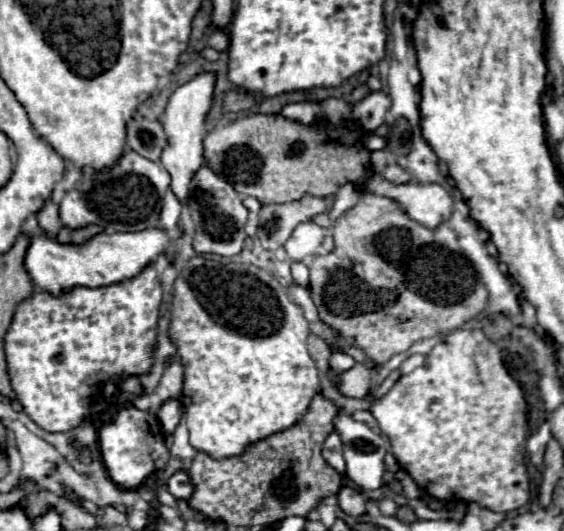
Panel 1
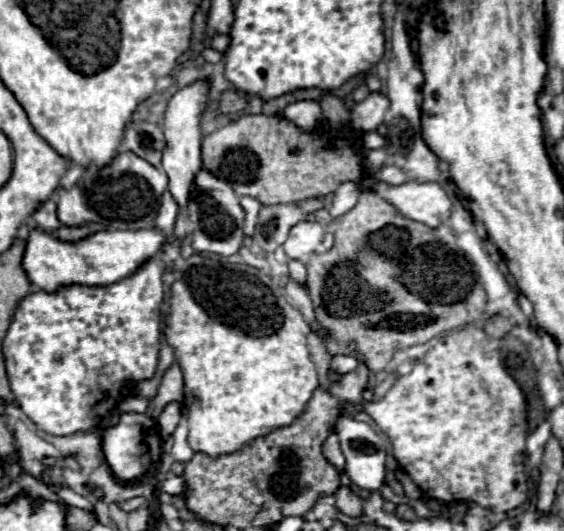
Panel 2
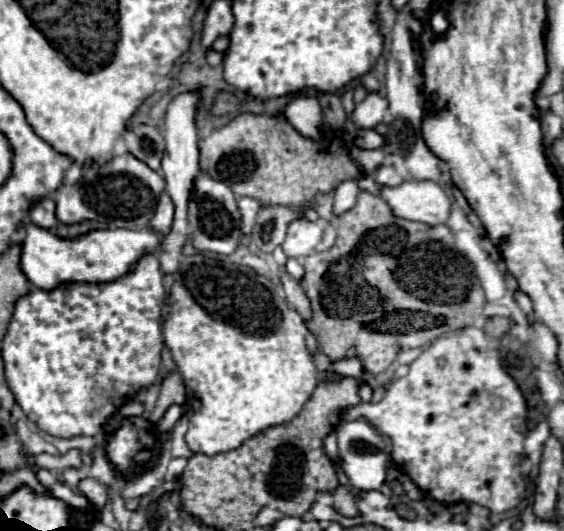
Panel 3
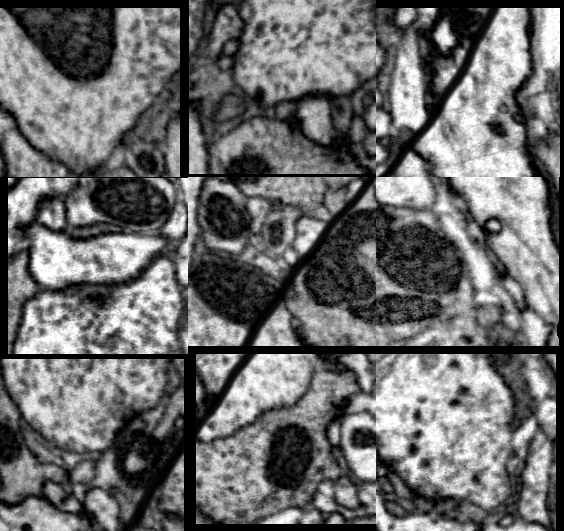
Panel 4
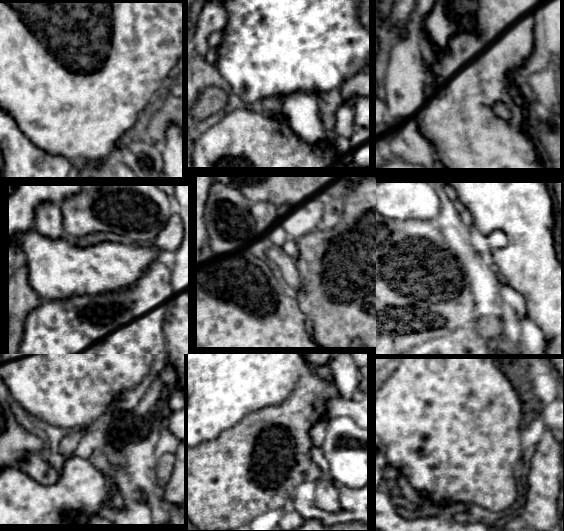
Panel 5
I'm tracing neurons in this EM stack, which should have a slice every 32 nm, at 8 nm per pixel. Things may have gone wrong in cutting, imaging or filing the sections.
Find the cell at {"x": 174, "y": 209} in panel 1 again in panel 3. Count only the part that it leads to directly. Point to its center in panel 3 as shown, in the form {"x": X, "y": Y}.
{"x": 163, "y": 220}

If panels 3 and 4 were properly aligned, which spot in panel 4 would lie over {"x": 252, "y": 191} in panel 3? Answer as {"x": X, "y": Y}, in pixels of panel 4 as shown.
{"x": 263, "y": 191}

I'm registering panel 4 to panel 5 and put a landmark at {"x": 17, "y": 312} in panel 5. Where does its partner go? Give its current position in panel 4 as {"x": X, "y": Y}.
{"x": 14, "y": 299}

